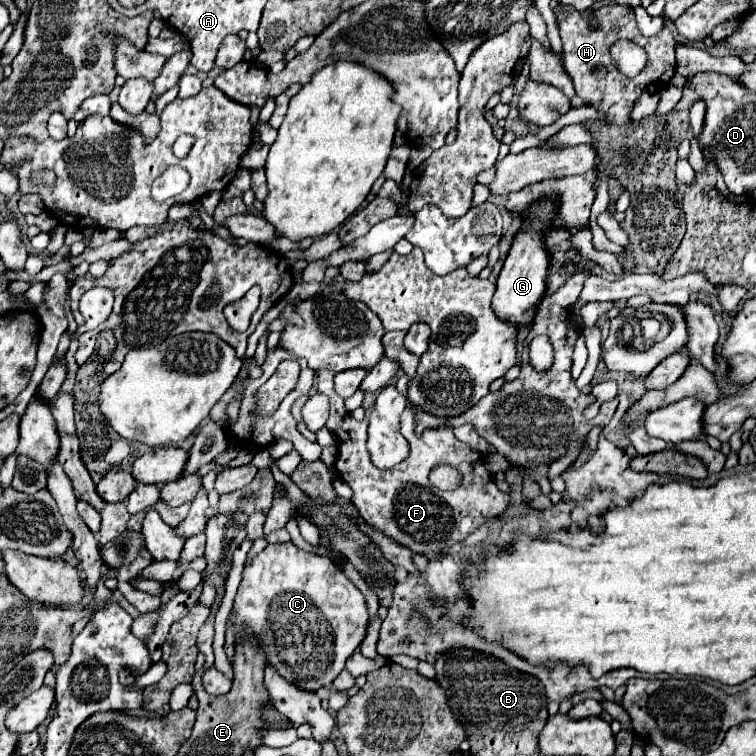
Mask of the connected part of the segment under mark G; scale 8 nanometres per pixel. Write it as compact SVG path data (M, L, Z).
M543 199L535 203L523 217L525 229L513 239L511 251L505 259L505 265L497 277L497 291L493 295L493 311L499 319L513 323L513 325L529 325L537 313L539 301L547 289L547 269L549 269L549 255L545 251L541 229L547 229L555 217L555 203L551 199Z

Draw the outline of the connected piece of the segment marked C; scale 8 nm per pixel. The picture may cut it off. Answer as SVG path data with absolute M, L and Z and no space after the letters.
M293 543L267 545L251 559L251 563L243 569L243 579L231 613L235 615L235 643L241 643L247 637L257 639L257 643L265 647L265 663L269 663L283 679L309 693L315 693L337 679L337 675L345 669L347 659L361 645L369 621L365 597L345 577L345 573L329 557L307 553Z

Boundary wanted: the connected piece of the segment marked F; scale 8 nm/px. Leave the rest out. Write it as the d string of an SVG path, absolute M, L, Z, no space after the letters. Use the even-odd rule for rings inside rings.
M319 369L315 371L315 375L317 389L325 393L331 403L331 417L327 421L327 427L335 433L339 443L335 469L339 477L353 489L351 501L361 511L361 517L367 523L373 523L373 527L381 527L381 531L393 535L397 543L405 543L405 547L409 547L413 553L435 555L447 551L449 545L469 537L483 523L483 519L491 519L493 515L501 515L501 511L505 511L505 507L509 505L509 495L499 491L491 479L483 483L483 475L491 473L485 469L483 463L477 461L481 459L481 455L453 435L451 423L445 423L439 429L425 429L421 435L417 435L417 419L411 407L405 407L405 411L401 413L401 431L411 445L409 459L387 471L377 469L367 453L368 421L355 421L351 413L345 411L343 399L333 389L333 371ZM437 463L449 463L457 467L463 473L463 485L455 491L439 491L431 487L429 471Z

